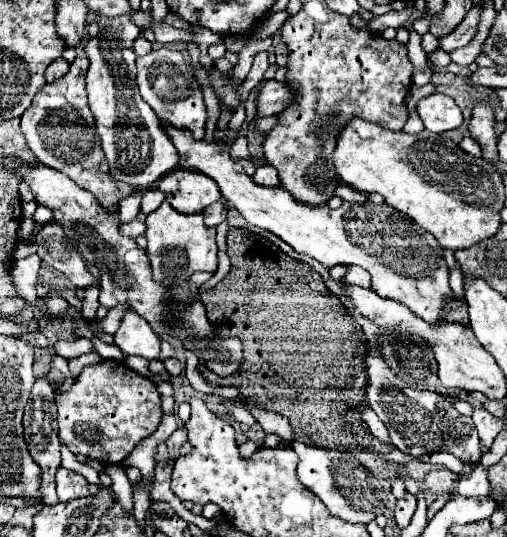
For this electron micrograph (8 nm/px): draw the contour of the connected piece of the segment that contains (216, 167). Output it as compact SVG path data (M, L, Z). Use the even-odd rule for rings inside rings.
M162 121L162 127L166 129L180 155L180 167L212 177L218 183L228 205L232 205L248 223L278 235L296 253L316 259L326 269L336 265L358 265L366 269L370 273L372 289L380 297L394 299L410 309L416 309L414 313L430 325L438 321L444 301L446 297L450 297L452 291L448 287L448 279L434 281L434 277L448 275L448 265L440 255L442 247L438 245L434 235L418 227L408 215L396 211L386 203L374 205L370 201L344 203L338 209L330 209L328 205L302 205L294 201L294 197L282 187L270 189L256 185L240 169L240 165L230 159L228 145L224 145L224 141L196 141L190 131L178 129L166 121Z

